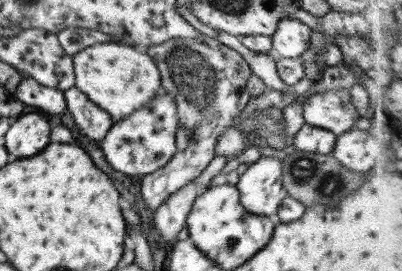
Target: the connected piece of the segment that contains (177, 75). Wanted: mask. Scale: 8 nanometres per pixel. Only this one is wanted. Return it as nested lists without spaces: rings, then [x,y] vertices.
[[[201,33],[194,39],[173,38],[156,46],[149,45],[143,50],[152,59],[159,71],[161,89],[174,98],[179,126],[192,129],[192,135],[190,135],[192,139],[190,140],[193,140],[193,142],[188,141],[186,148],[175,153],[173,158],[160,169],[138,178],[140,195],[149,211],[154,211],[173,193],[176,193],[179,189],[188,185],[195,177],[198,177],[208,165],[208,162],[215,156],[214,143],[216,143],[216,137],[226,128],[237,125],[232,123],[232,119],[239,115],[249,99],[246,83],[248,76],[252,73],[248,68],[248,64],[244,62],[238,52],[222,45],[216,38],[212,39]]]

